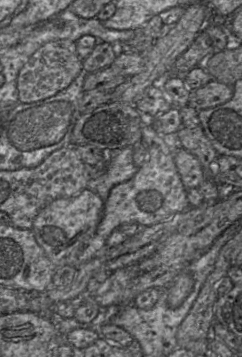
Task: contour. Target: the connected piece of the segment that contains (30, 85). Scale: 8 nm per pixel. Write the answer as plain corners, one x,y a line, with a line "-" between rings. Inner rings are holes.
62,39
44,44
29,58
17,75
19,102
44,100
64,90
81,72
82,61
77,53
76,43
71,40

